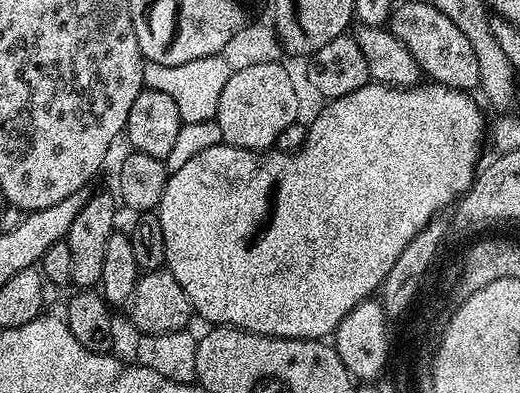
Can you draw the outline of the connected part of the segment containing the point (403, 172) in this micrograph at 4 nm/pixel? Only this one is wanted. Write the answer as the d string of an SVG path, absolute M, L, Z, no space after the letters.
M374 80L367 83L367 85L357 88L357 92L349 92L349 96L341 96L340 98L330 99L326 103L327 106L319 115L316 116L312 122L307 126L307 138L303 145L294 152L284 152L276 148L272 148L266 152L261 150L238 150L236 146L229 146L220 144L213 148L205 148L204 150L196 150L190 156L184 157L183 162L176 170L170 171L167 183L164 188L164 195L161 196L157 213L159 215L159 223L161 224L161 232L165 232L165 256L167 257L165 266L171 271L172 276L177 280L177 284L181 284L181 288L185 292L185 296L189 296L191 301L191 309L196 315L199 314L203 318L208 318L208 323L218 324L220 326L233 326L236 330L246 330L248 334L264 334L270 338L314 338L316 340L326 339L328 336L334 335L335 330L341 324L341 320L345 315L351 311L358 302L368 301L372 297L371 294L375 289L384 285L384 278L393 267L394 261L397 260L402 250L406 248L411 240L427 223L434 219L439 209L442 206L447 206L451 201L458 199L460 196L467 193L467 189L473 184L477 173L477 167L480 165L479 153L485 148L485 124L483 128L483 114L479 111L477 103L471 99L472 95L466 90L454 90L448 86L440 86L438 84L416 84L406 88L392 88L384 86Z

